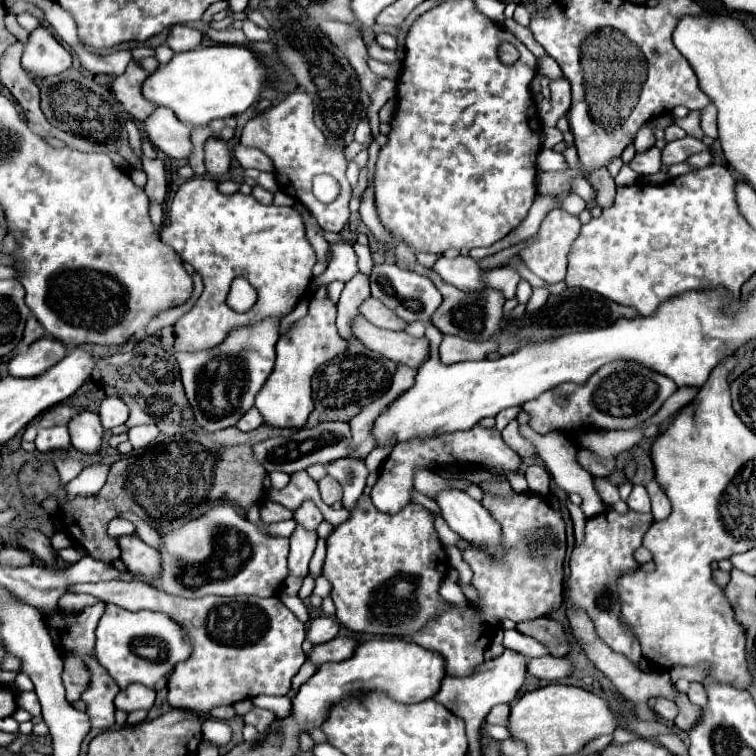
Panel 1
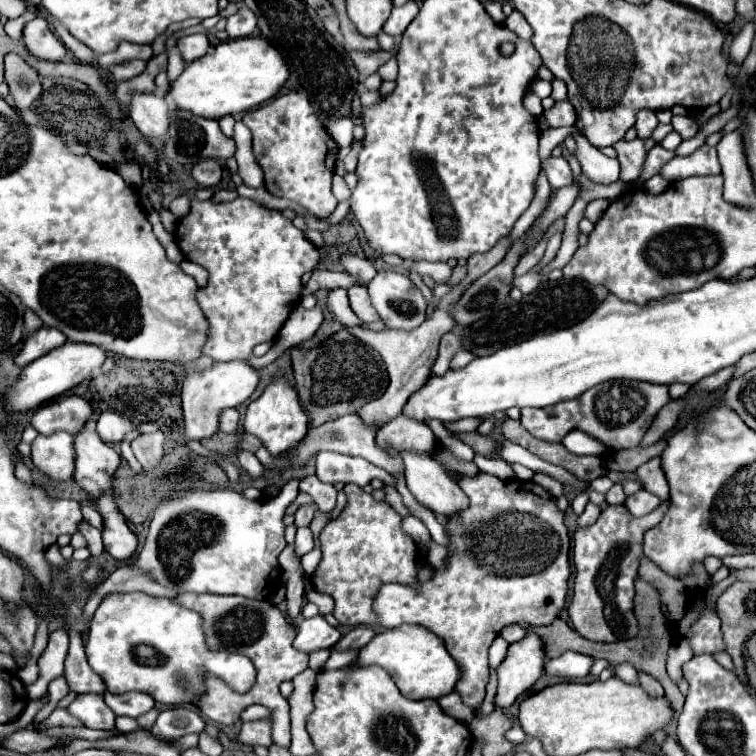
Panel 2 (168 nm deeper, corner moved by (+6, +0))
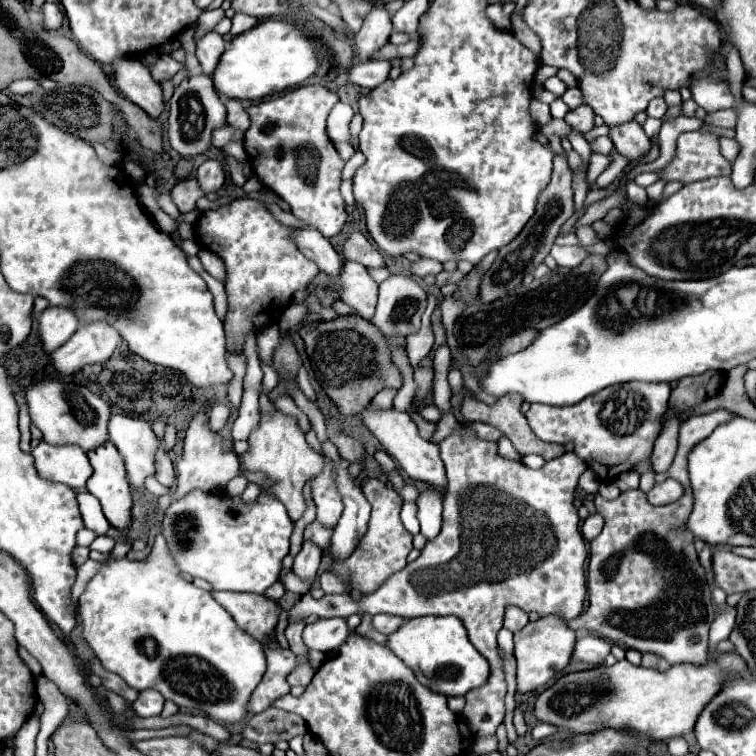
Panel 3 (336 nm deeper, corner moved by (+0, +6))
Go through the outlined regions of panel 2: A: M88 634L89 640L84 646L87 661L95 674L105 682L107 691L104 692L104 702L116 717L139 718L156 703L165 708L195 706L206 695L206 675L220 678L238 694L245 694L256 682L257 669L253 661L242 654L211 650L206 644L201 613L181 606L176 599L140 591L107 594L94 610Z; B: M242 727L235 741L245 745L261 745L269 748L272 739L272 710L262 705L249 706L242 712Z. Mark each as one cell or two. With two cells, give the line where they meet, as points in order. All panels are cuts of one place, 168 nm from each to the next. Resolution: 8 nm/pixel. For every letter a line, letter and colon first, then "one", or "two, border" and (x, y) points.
A: two, border (107, 691), (116, 694), (129, 690), (144, 691), (156, 702)
B: two, border (271, 721), (264, 719), (243, 722)

